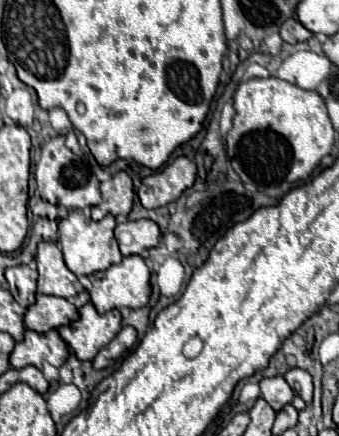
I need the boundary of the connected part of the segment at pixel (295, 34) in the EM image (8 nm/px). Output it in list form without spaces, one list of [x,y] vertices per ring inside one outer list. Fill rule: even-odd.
[[[288,18],[288,20],[282,24],[282,28],[280,28],[280,36],[282,36],[284,42],[294,44],[294,42],[304,42],[304,40],[308,40],[308,38],[314,36],[314,34],[312,34],[310,30],[306,30],[296,18]]]

